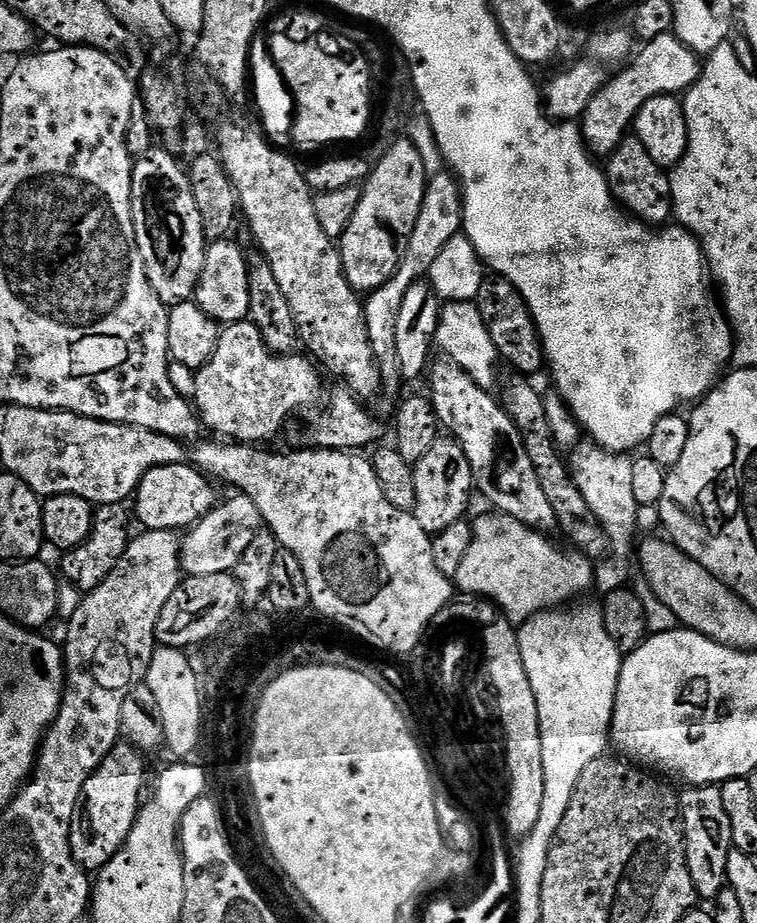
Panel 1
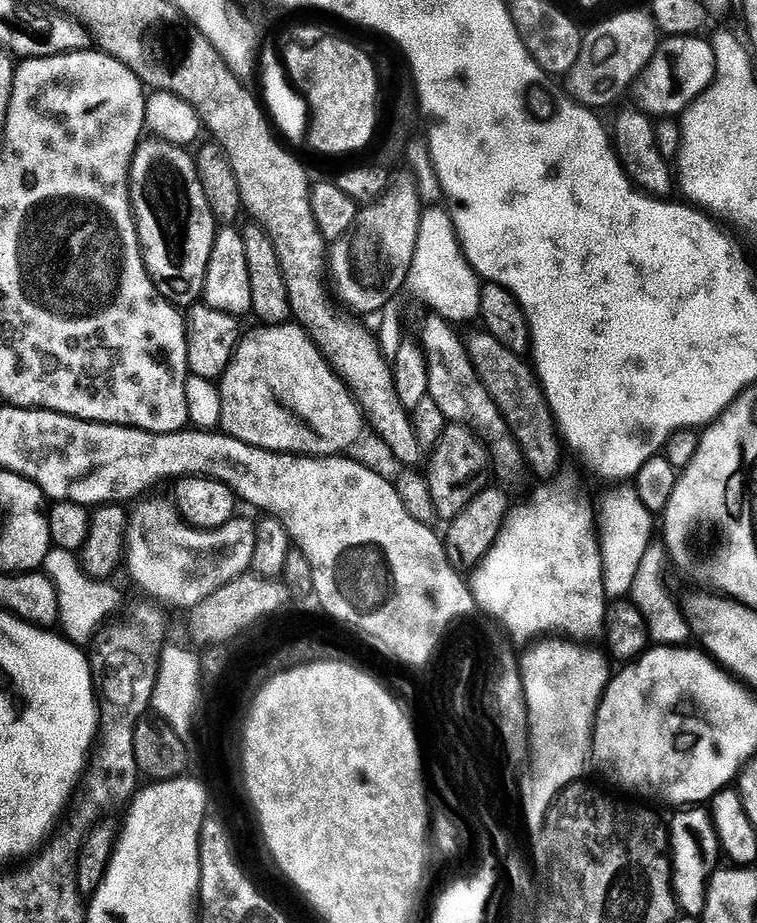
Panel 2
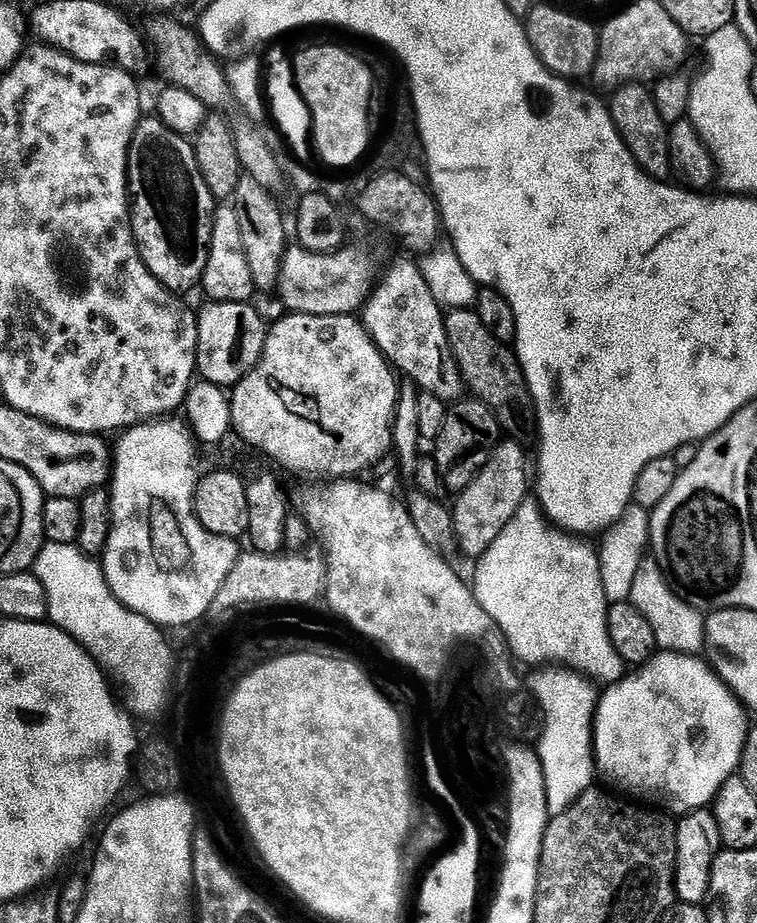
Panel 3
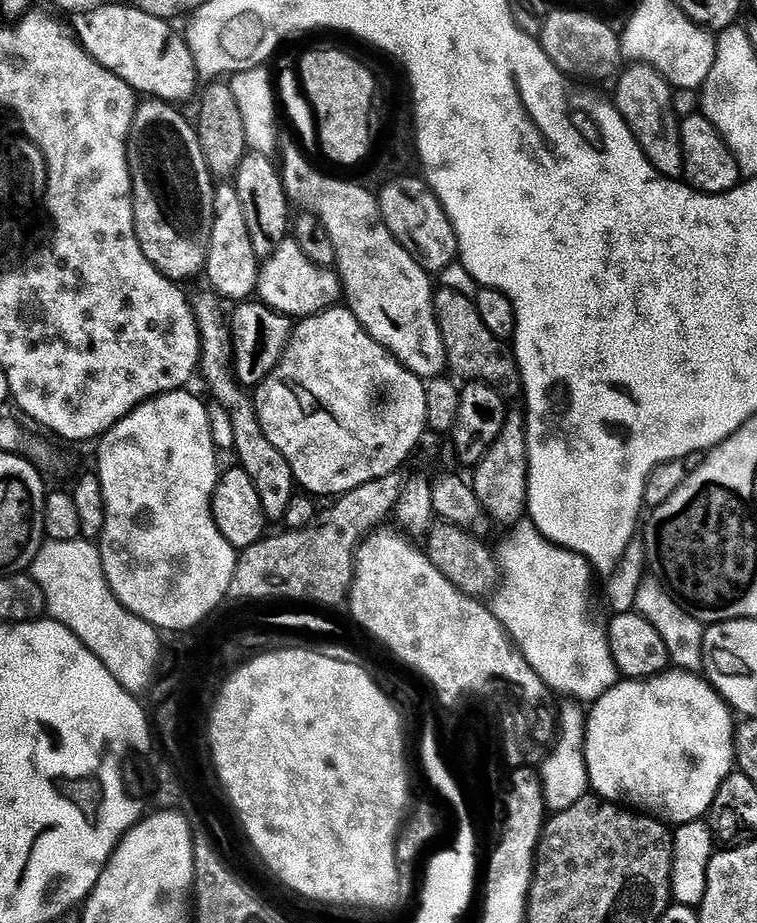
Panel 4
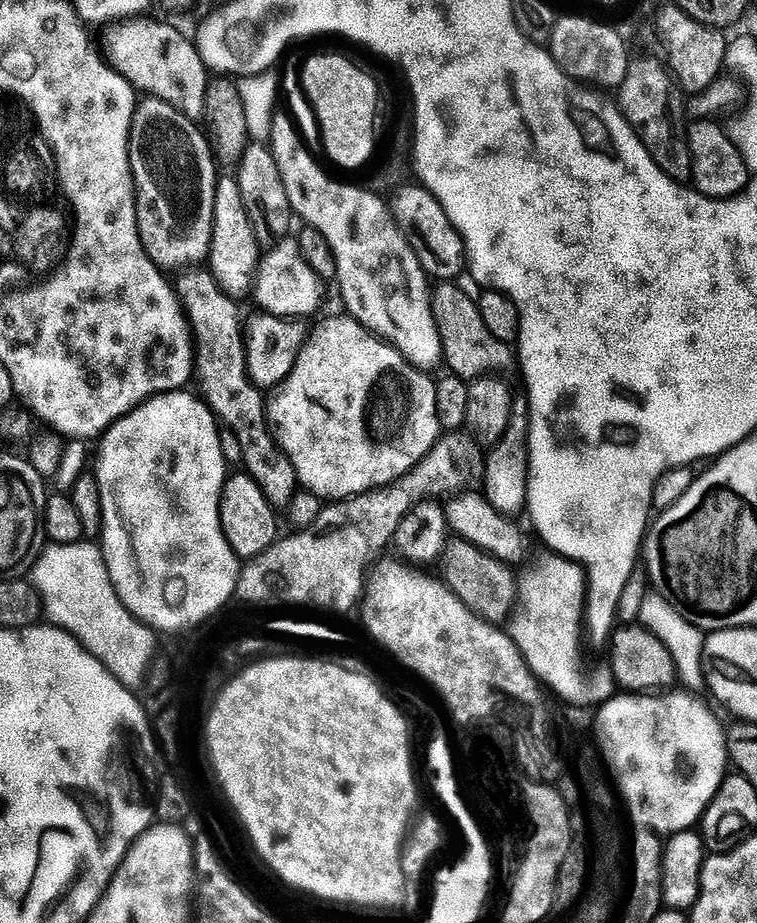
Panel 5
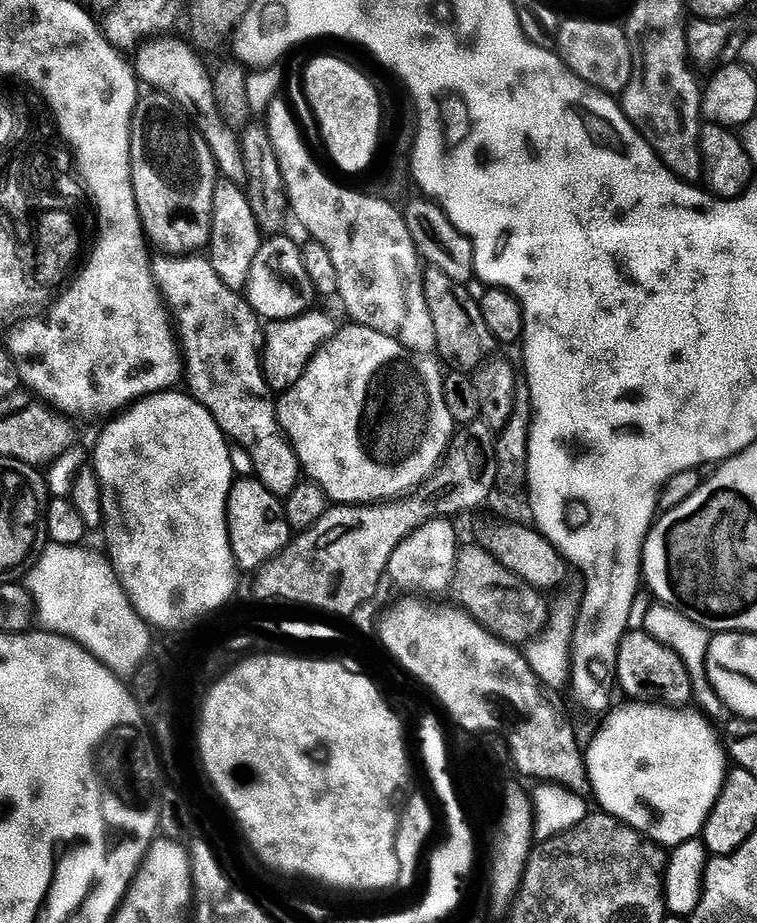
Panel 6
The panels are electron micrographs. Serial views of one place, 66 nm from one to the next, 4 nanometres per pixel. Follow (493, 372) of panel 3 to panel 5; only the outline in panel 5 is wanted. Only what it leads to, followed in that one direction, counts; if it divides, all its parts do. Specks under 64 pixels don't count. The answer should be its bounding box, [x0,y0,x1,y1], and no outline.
[431,282,514,382]

